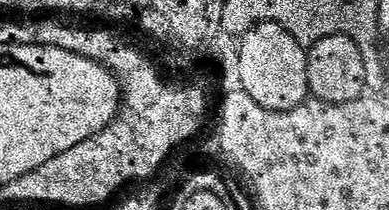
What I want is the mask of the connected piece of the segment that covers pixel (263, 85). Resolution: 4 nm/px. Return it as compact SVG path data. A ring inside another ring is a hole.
M265 21L248 32L246 48L243 51L244 85L257 103L263 109L274 113L287 113L304 104L311 93L308 50L304 48L293 34L275 25L272 21Z

